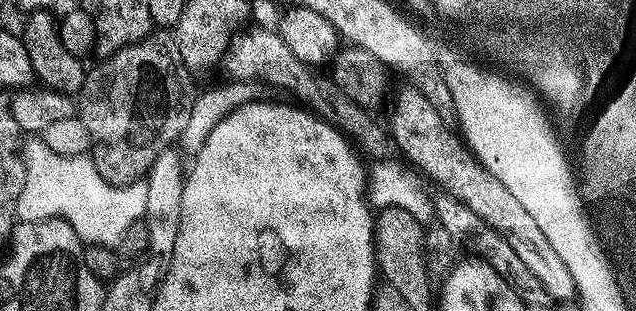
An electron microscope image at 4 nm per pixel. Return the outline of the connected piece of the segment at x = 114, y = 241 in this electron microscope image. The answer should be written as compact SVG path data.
M44 140L28 146L25 170L27 179L23 195L17 200L17 215L22 222L46 221L52 217L64 220L79 235L86 246L120 246L132 225L144 218L147 207L147 187L144 180L133 185L112 185L99 175L92 156L64 157L55 155Z

